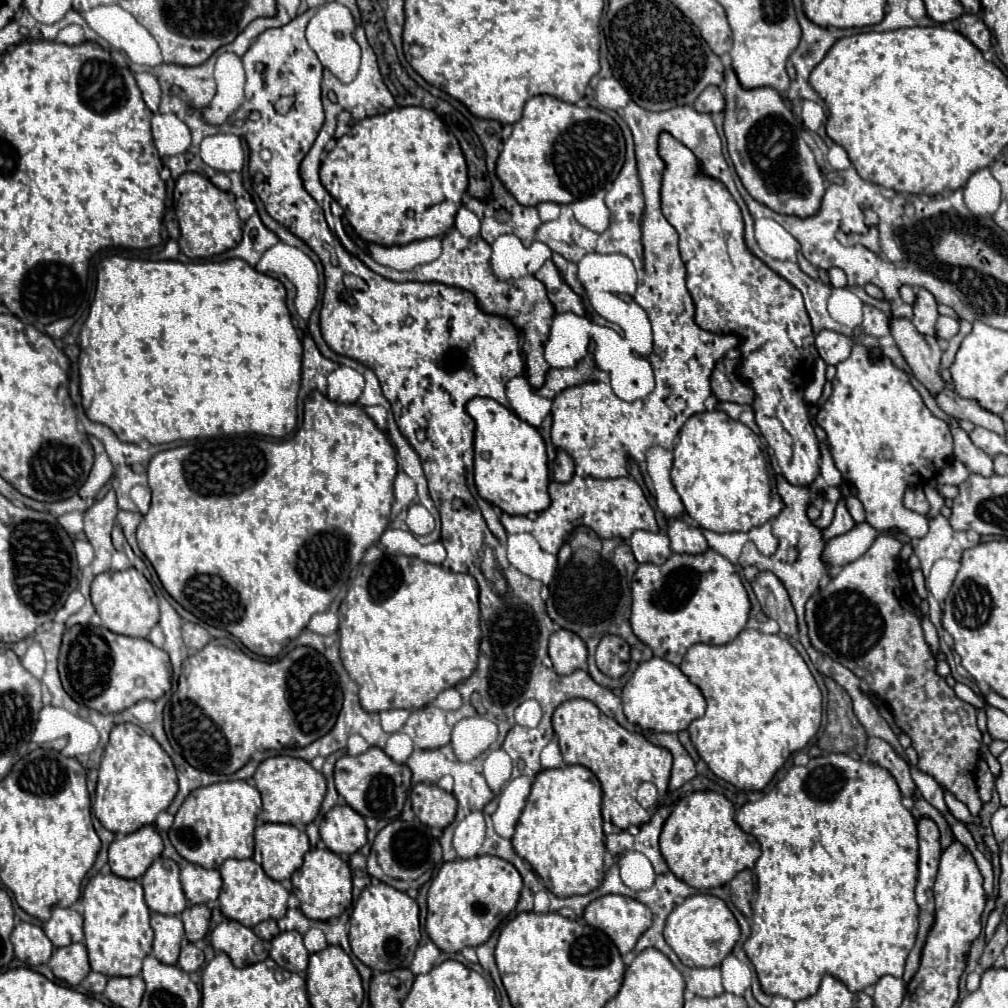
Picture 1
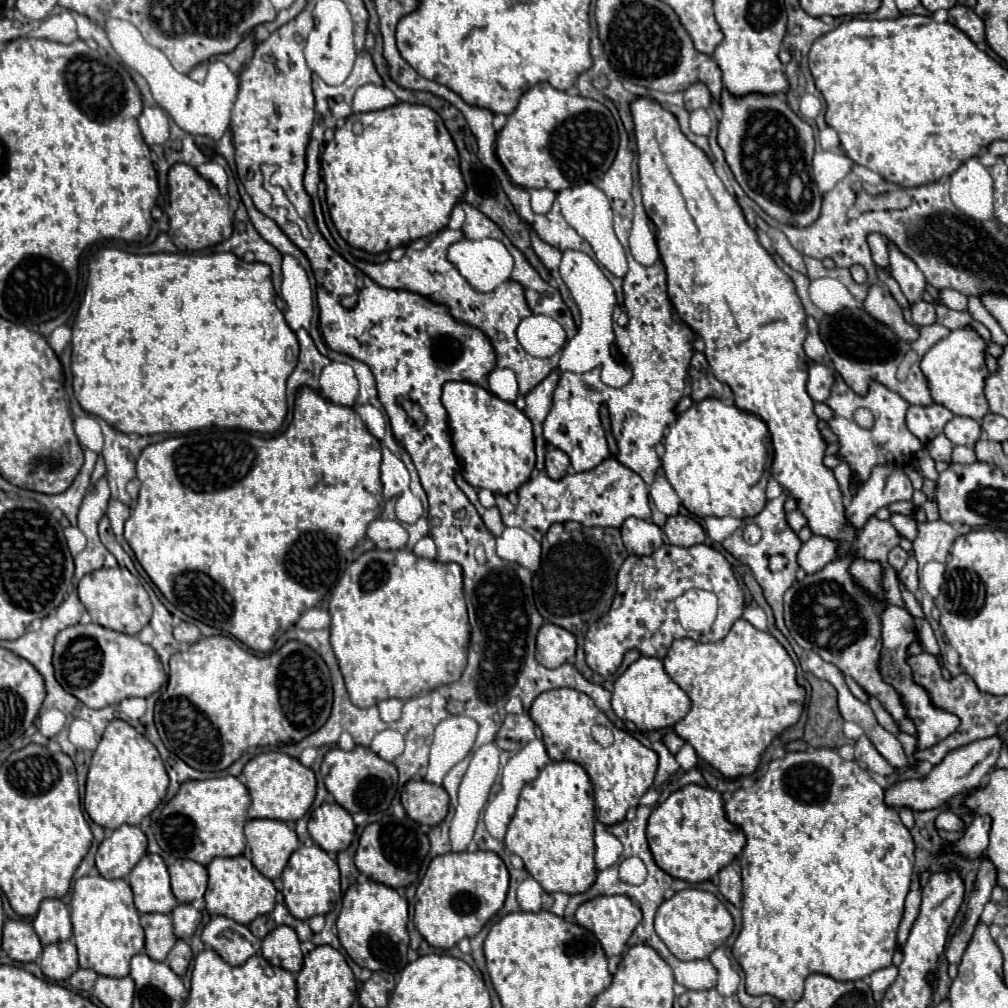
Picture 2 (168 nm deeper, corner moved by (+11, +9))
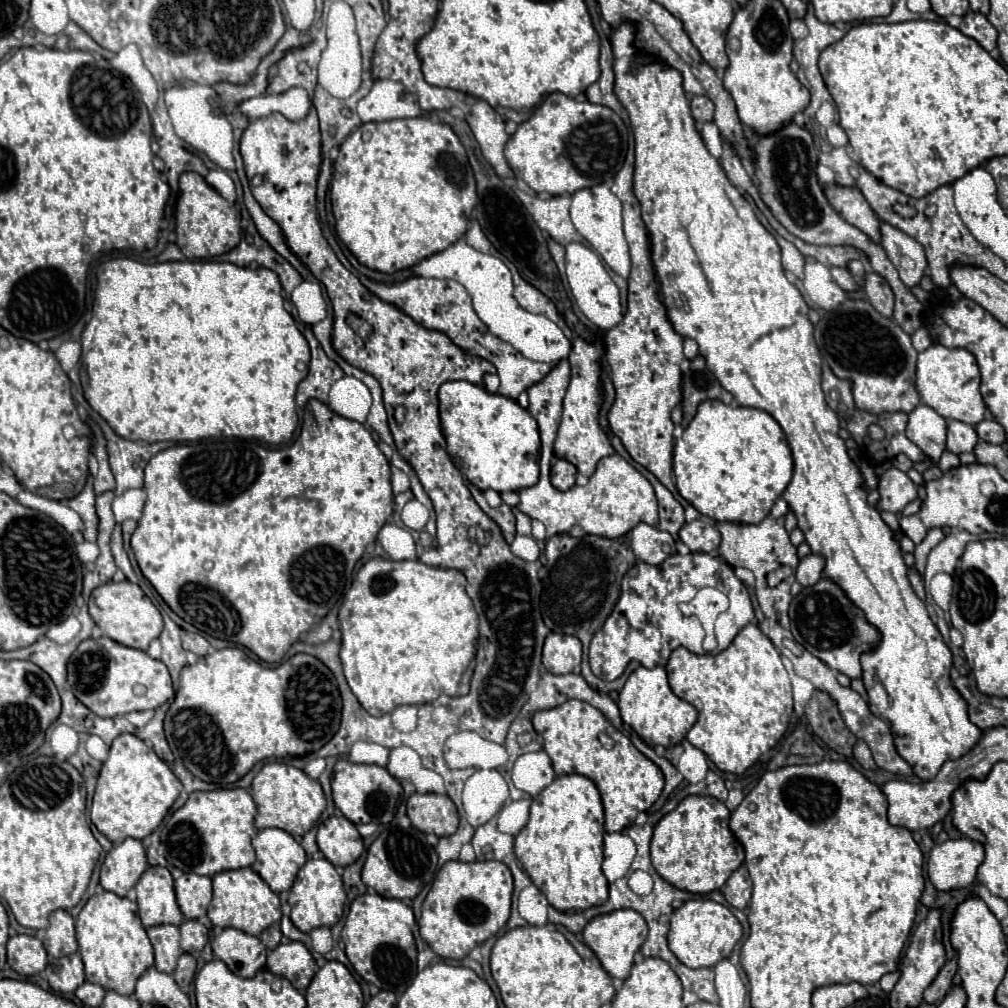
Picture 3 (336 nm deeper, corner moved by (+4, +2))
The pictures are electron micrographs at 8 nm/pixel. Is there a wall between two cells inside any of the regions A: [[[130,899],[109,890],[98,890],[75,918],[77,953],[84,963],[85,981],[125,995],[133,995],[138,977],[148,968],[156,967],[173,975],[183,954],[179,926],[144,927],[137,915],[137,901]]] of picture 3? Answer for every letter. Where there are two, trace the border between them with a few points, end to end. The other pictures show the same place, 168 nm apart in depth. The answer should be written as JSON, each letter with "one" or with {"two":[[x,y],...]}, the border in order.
{"A":{"two":[[145,927],[146,935],[153,950],[155,966]]}}

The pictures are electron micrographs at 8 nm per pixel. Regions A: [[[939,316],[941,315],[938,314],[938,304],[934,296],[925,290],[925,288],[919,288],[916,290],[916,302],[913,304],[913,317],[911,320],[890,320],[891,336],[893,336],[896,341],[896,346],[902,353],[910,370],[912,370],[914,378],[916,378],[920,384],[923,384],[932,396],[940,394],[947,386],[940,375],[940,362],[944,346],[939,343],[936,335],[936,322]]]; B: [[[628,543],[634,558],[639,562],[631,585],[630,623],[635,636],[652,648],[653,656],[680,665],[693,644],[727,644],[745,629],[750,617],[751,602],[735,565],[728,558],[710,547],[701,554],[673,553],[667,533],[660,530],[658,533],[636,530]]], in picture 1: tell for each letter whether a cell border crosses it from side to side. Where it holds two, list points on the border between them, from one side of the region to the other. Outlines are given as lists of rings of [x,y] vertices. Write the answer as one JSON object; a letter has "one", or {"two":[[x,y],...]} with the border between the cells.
{"A":{"two":[[911,320],[910,322],[921,333],[932,335],[936,339]]},"B":{"two":[[673,553],[658,565],[649,562],[639,564]]}}

